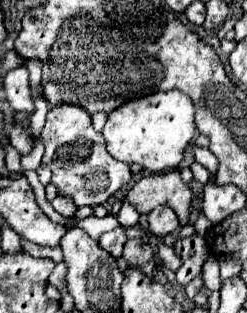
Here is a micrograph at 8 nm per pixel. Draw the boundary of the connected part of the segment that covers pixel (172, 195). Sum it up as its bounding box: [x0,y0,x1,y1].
[125,170,191,226]

